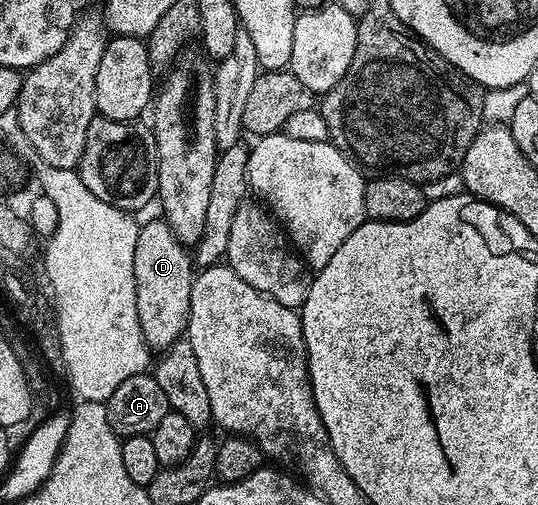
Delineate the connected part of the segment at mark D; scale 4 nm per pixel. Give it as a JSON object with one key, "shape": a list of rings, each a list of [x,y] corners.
{"shape":[[[156,218],[157,219],[151,220],[150,223],[142,222],[140,224],[137,240],[135,241],[135,261],[133,264],[135,265],[135,309],[139,313],[139,329],[145,338],[145,346],[152,349],[154,352],[161,353],[172,347],[178,339],[186,334],[189,325],[189,310],[191,309],[191,285],[195,278],[195,262],[190,248],[177,240],[175,233],[169,228],[169,224],[165,222],[164,218]]]}

